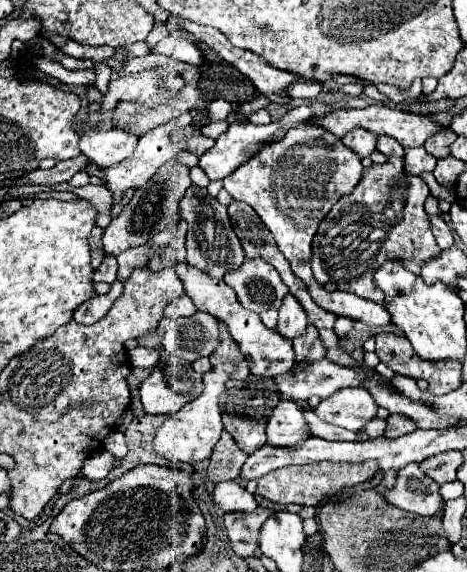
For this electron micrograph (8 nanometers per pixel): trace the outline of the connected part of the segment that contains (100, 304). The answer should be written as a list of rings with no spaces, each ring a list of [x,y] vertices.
[[[113,282],[111,284],[111,292],[105,294],[105,296],[93,296],[93,300],[87,300],[83,302],[75,314],[73,314],[73,320],[79,322],[79,324],[95,324],[97,320],[101,320],[109,308],[113,306],[113,302],[123,294],[123,282]]]

